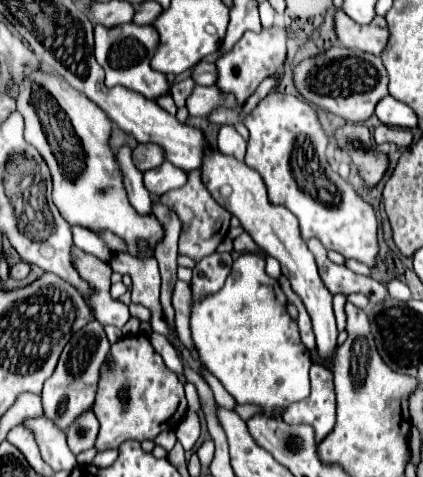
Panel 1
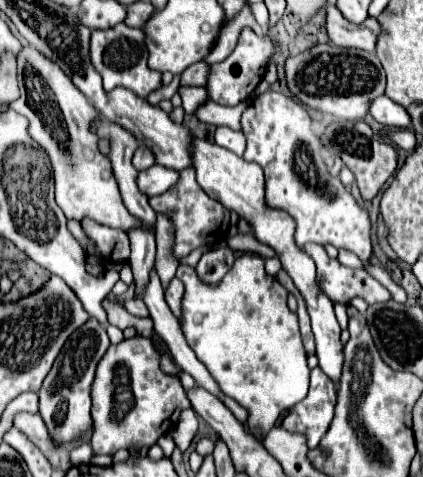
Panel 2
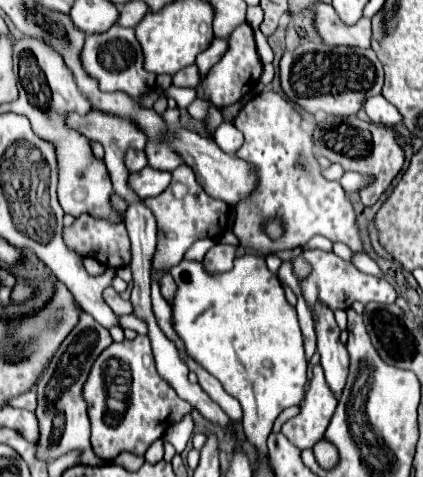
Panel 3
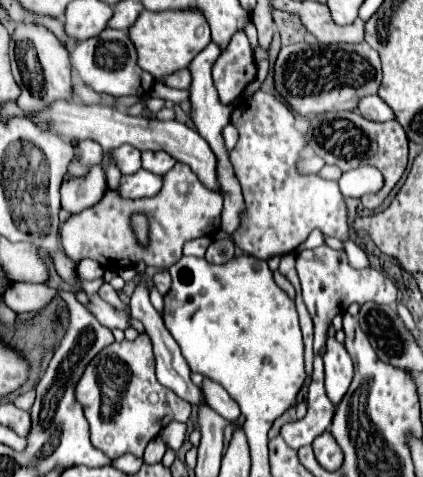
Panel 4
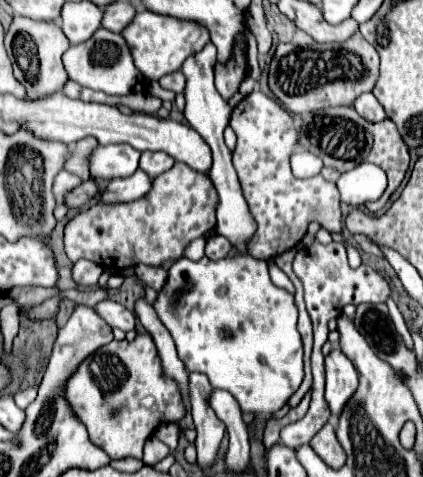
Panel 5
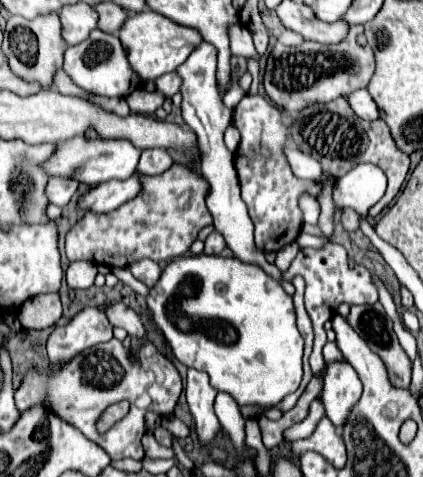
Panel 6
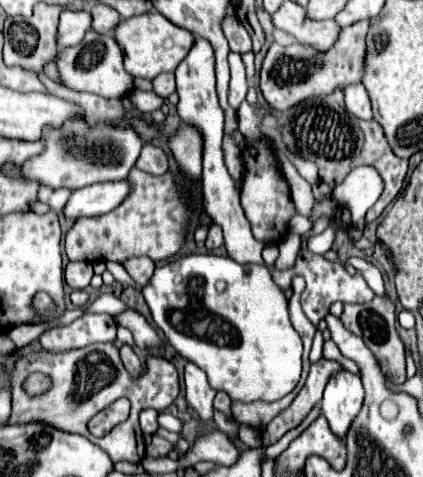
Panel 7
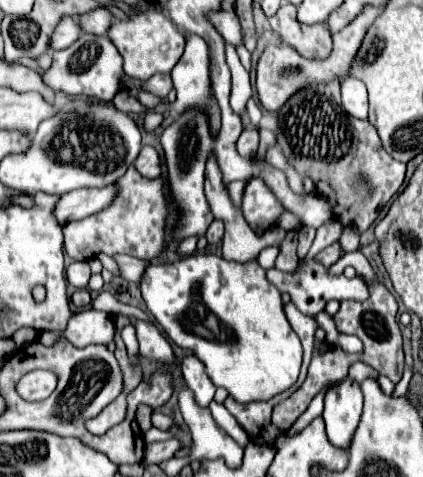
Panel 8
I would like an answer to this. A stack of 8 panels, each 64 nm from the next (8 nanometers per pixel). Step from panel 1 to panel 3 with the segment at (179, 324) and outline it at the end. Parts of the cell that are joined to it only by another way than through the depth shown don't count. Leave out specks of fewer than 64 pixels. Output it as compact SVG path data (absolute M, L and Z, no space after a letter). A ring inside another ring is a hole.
M166 272L164 276L160 276L160 280L158 280L158 284L160 284L160 290L162 290L162 296L168 300L168 302L172 302L172 298L174 298L174 294L176 294L176 284L174 284L174 280L172 280L172 276Z

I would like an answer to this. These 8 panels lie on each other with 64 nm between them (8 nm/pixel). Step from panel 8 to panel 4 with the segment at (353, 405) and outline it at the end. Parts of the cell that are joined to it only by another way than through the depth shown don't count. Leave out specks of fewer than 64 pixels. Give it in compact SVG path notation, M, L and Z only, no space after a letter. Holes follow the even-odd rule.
M332 328L328 332L324 368L326 368L326 396L330 398L330 402L334 406L338 406L350 388L354 370L352 370L352 360L348 356L346 348L334 340Z

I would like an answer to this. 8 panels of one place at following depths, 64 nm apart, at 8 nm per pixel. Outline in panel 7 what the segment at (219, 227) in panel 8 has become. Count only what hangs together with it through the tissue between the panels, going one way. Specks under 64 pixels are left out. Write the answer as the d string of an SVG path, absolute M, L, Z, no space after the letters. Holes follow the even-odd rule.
M212 224L210 230L208 230L208 238L206 238L206 248L208 250L216 250L224 244L222 240L222 232L220 232L220 226L218 224Z

